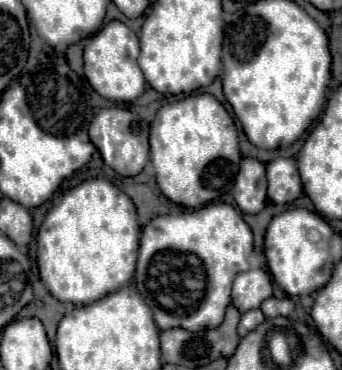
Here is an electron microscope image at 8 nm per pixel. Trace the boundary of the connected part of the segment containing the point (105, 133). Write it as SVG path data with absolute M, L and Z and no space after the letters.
M121 107L101 109L99 115L89 125L89 137L91 143L99 149L103 161L123 177L139 175L145 163L149 161L149 125L137 115L133 115L129 109Z

